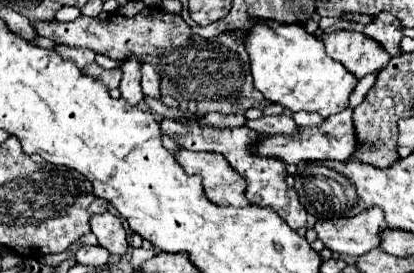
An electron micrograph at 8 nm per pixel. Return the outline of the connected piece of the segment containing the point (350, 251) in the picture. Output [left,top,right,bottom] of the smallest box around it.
[315,209,387,257]

